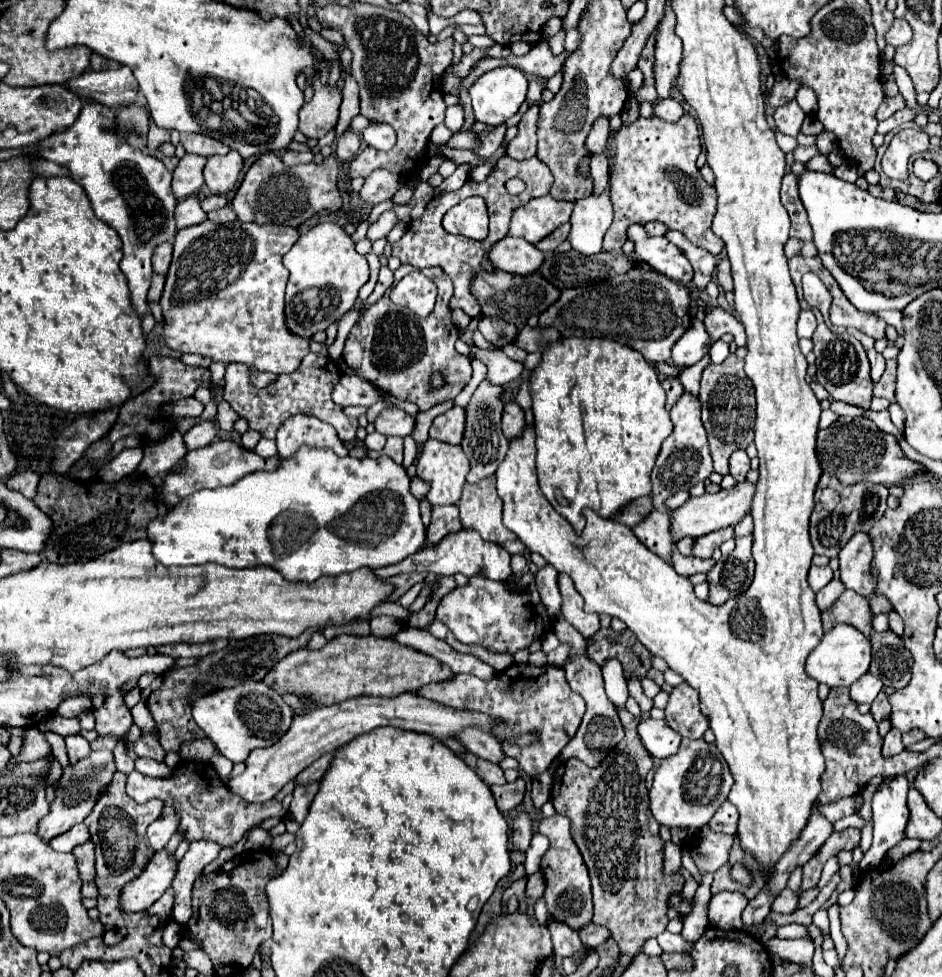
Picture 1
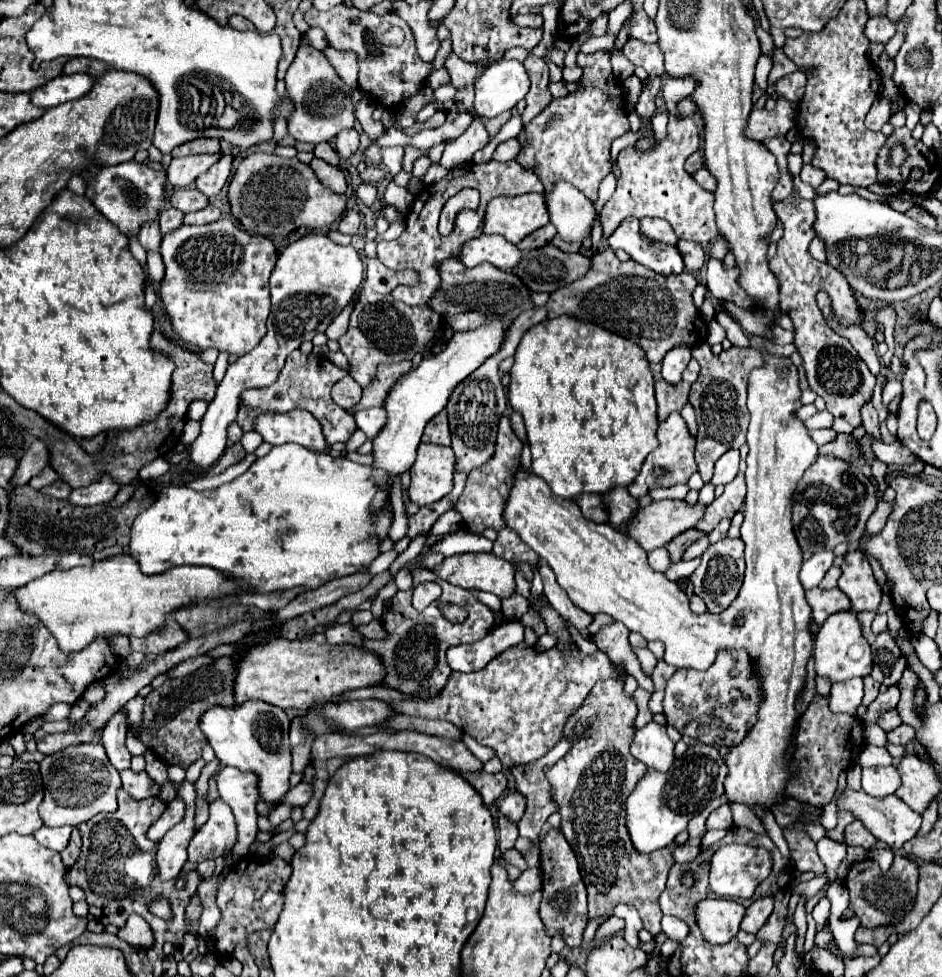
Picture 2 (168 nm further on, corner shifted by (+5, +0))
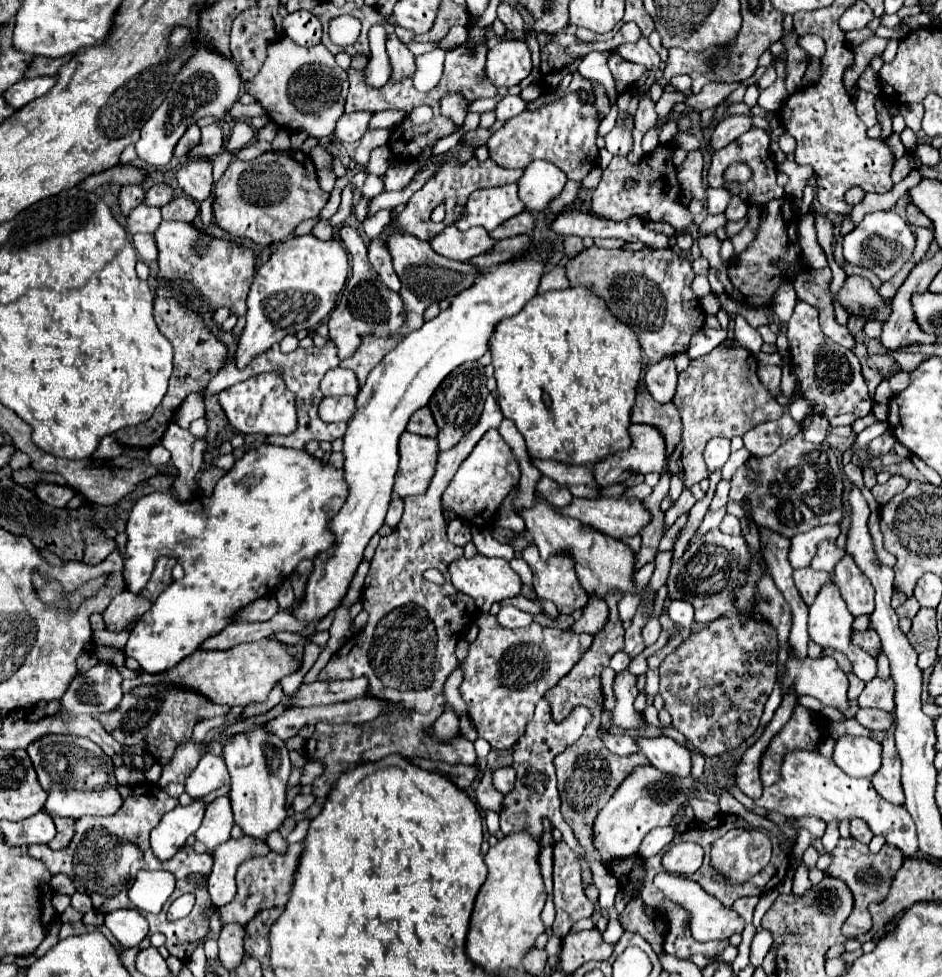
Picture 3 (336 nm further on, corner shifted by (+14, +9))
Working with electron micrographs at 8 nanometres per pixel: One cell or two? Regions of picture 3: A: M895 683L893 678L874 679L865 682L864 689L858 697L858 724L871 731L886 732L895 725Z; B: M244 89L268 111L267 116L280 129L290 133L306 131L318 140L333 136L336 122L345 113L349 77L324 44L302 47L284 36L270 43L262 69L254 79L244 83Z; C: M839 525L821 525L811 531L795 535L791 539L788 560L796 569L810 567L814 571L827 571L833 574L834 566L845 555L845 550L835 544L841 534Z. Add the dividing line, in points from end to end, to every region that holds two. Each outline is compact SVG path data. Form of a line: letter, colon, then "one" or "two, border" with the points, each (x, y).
A: two, border (860, 708), (880, 708), (892, 714)
B: one
C: two, border (834, 540), (824, 539), (817, 546), (810, 565)

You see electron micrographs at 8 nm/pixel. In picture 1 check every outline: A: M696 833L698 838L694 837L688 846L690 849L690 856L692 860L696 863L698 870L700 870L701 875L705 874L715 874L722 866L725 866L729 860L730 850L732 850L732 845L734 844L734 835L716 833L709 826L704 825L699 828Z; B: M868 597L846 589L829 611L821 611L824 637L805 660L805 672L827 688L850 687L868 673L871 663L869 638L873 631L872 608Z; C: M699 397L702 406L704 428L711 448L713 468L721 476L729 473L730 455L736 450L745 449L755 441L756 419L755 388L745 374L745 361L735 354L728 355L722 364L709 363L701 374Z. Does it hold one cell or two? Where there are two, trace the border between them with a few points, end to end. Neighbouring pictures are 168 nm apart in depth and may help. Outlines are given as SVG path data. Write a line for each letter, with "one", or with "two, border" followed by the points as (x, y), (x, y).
A: one
B: two, border (825, 632), (837, 624), (847, 623), (856, 627), (868, 638)
C: one

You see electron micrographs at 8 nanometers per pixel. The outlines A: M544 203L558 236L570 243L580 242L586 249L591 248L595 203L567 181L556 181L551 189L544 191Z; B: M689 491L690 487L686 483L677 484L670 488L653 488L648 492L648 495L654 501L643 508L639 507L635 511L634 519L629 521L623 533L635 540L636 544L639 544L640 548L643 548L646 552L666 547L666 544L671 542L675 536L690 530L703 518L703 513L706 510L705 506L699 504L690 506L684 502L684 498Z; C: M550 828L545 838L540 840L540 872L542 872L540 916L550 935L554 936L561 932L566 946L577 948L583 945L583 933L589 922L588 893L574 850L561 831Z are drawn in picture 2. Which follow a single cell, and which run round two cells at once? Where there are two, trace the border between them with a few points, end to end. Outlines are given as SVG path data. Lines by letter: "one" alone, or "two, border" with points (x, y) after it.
A: one
B: two, border (683, 500), (664, 498), (654, 501)
C: one

